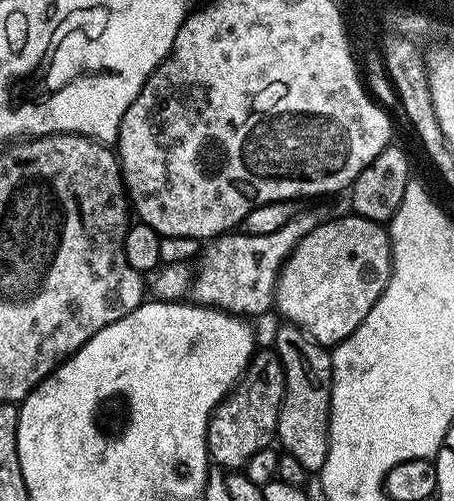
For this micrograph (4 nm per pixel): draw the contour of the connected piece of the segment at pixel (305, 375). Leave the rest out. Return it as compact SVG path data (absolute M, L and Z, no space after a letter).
M283 323L280 326L275 333L273 348L285 371L285 391L275 428L277 441L282 452L293 455L293 459L297 459L297 463L301 463L308 474L315 475L322 470L329 455L331 354L296 325Z

